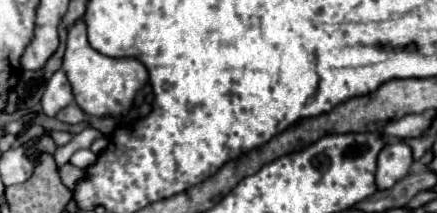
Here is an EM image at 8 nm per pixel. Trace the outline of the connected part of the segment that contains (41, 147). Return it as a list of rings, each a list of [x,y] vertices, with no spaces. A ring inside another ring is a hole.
[[[43,135],[35,147],[29,147],[29,149],[27,149],[27,153],[31,155],[31,153],[35,153],[35,151],[47,151],[47,153],[53,155],[55,149],[57,149],[57,147],[55,147],[55,141],[51,139],[51,135]]]

